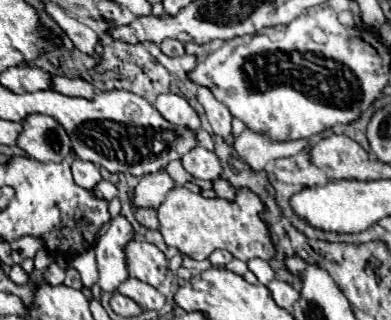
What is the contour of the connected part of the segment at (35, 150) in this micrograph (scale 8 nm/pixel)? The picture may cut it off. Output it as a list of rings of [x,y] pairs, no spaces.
[[[28,115],[22,119],[22,133],[16,145],[28,153],[28,157],[48,163],[60,163],[70,153],[70,137],[64,127],[50,115]]]

